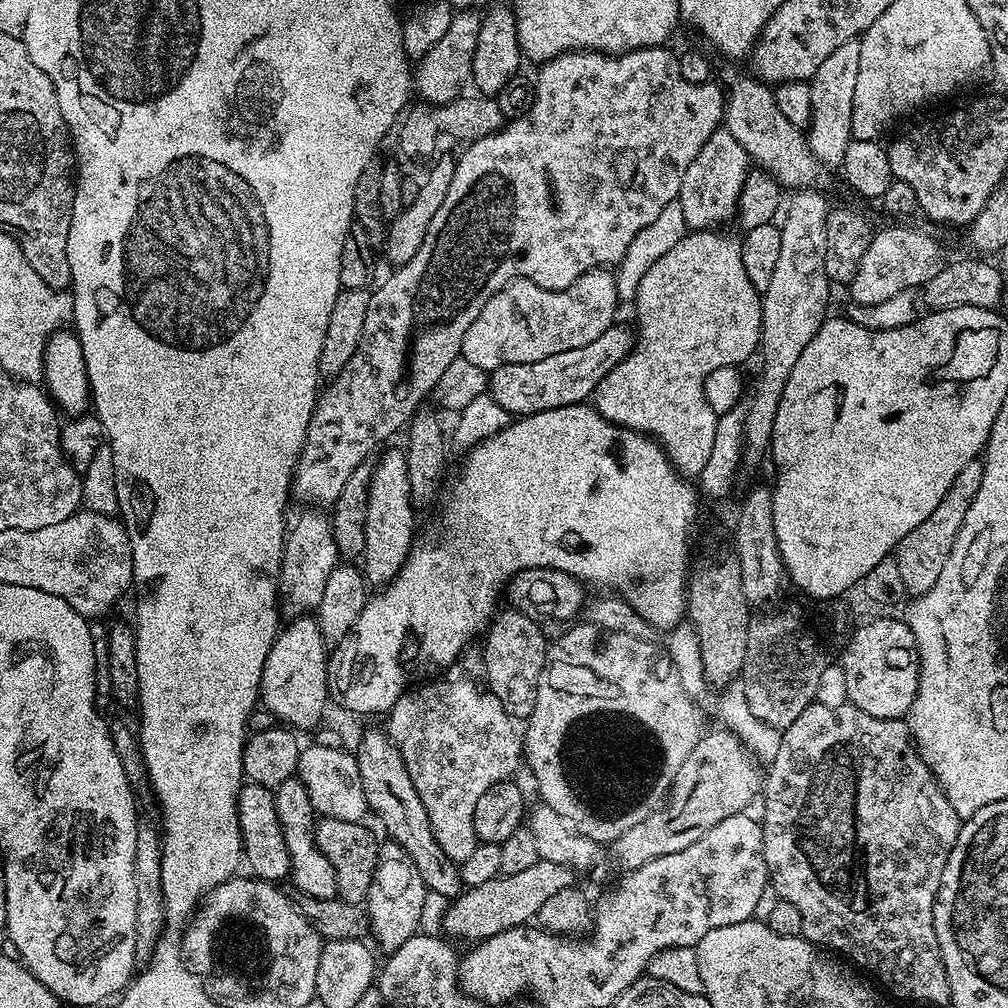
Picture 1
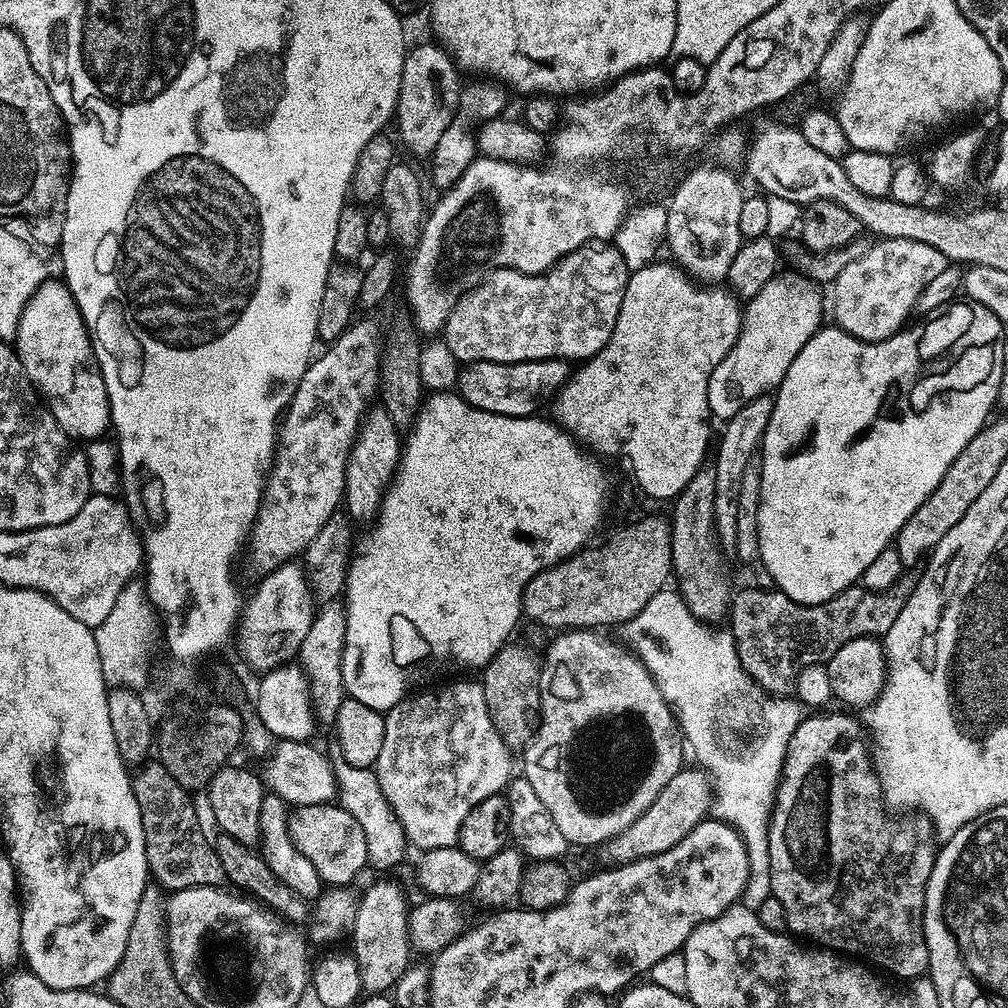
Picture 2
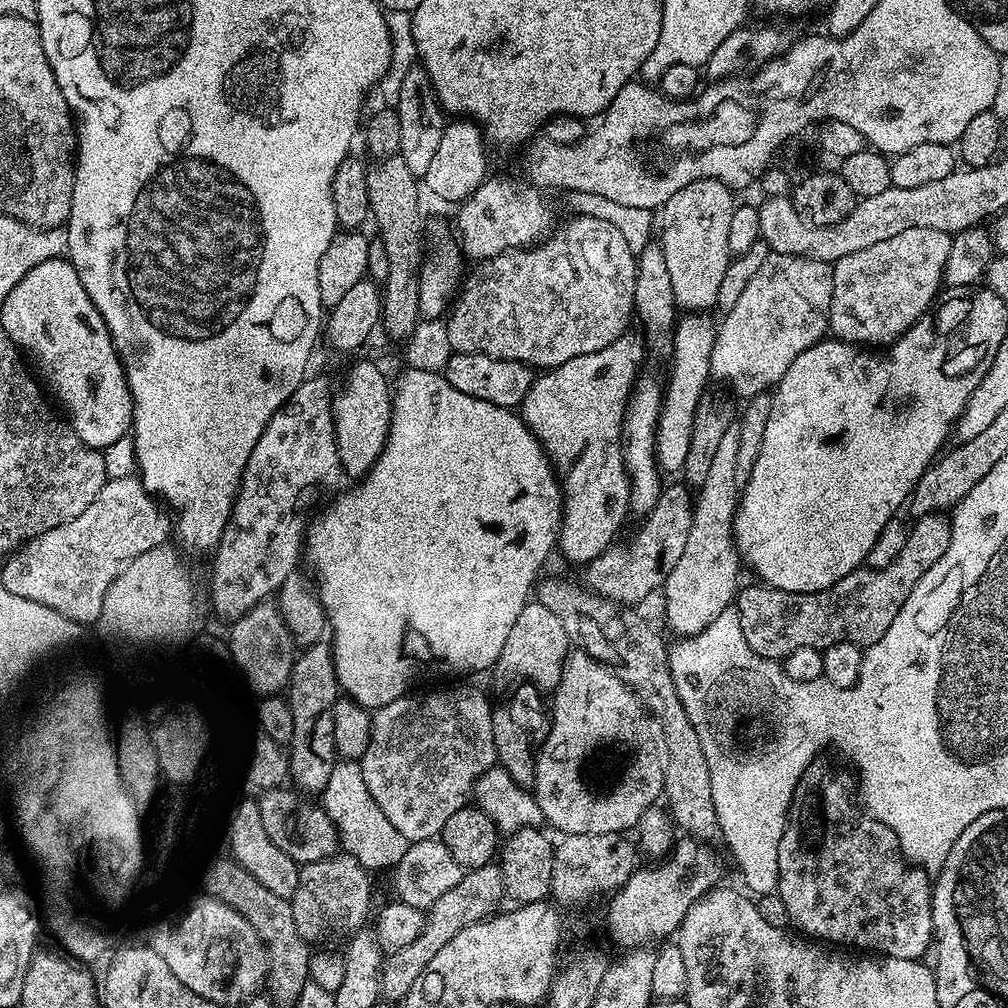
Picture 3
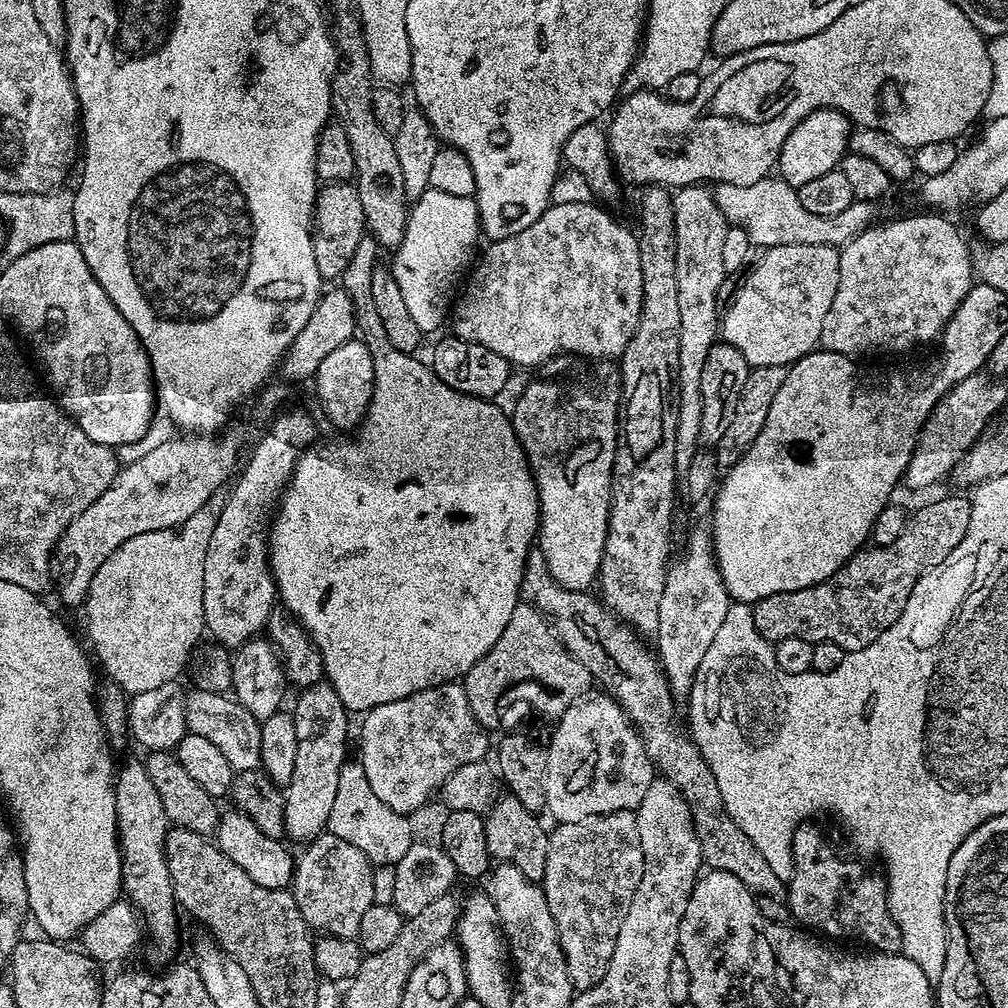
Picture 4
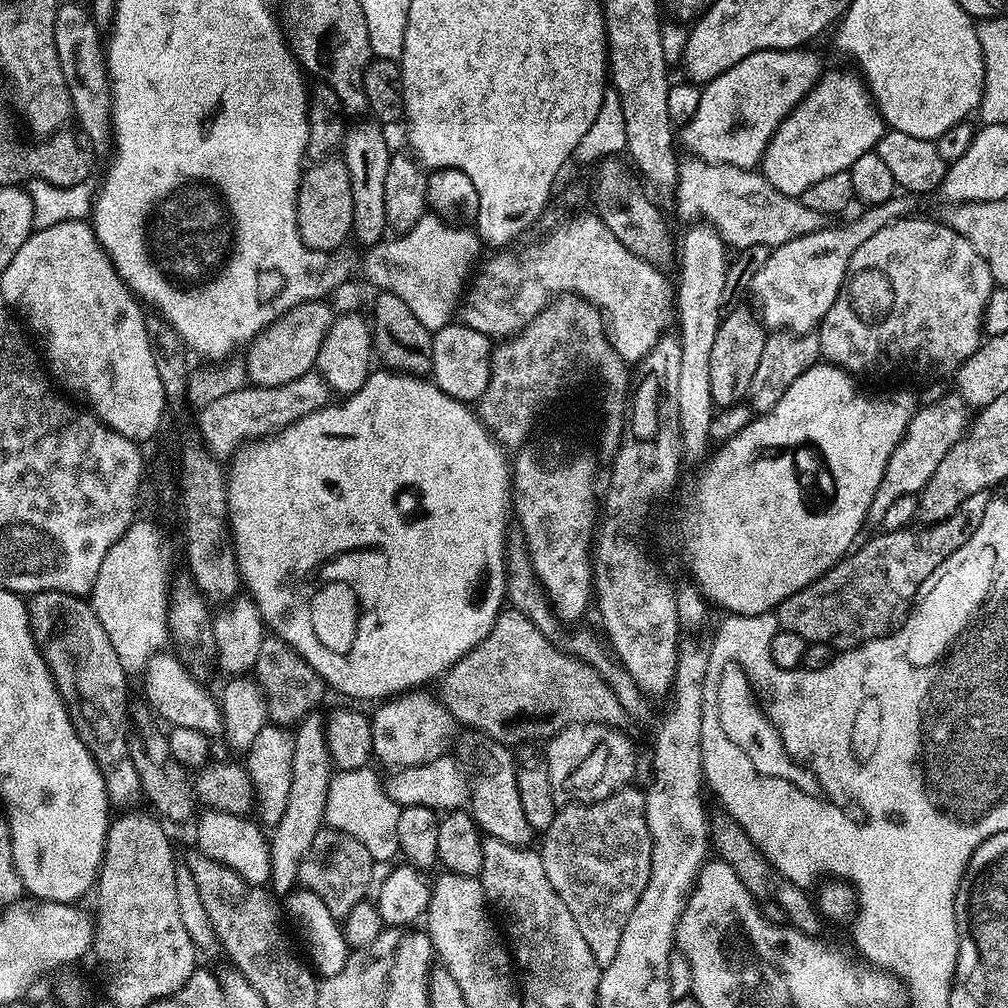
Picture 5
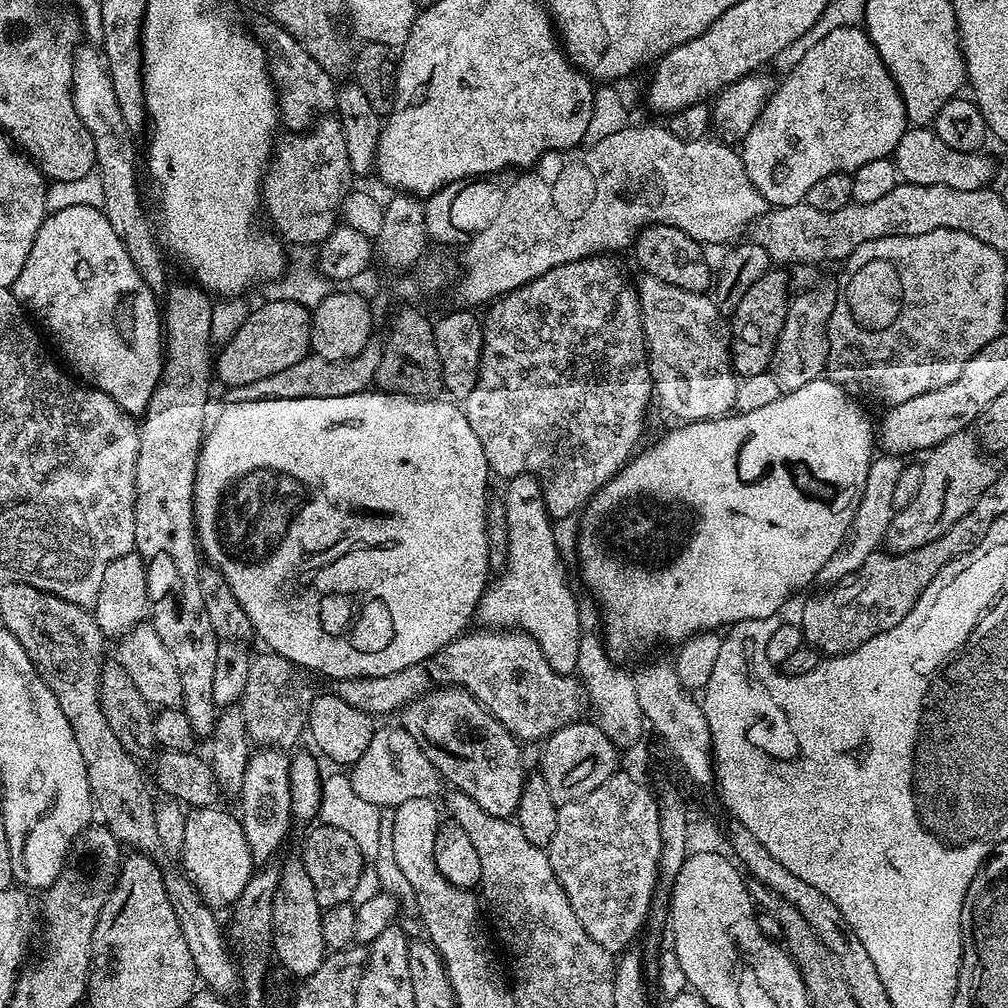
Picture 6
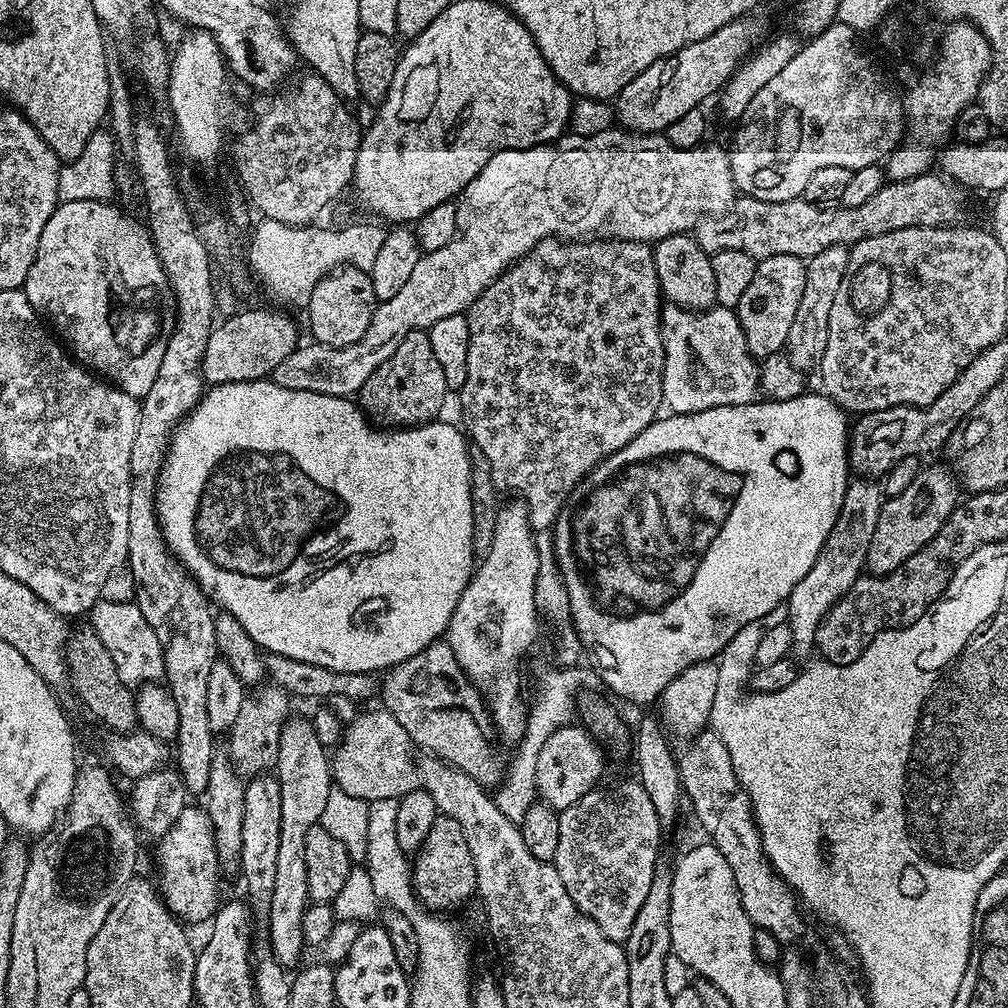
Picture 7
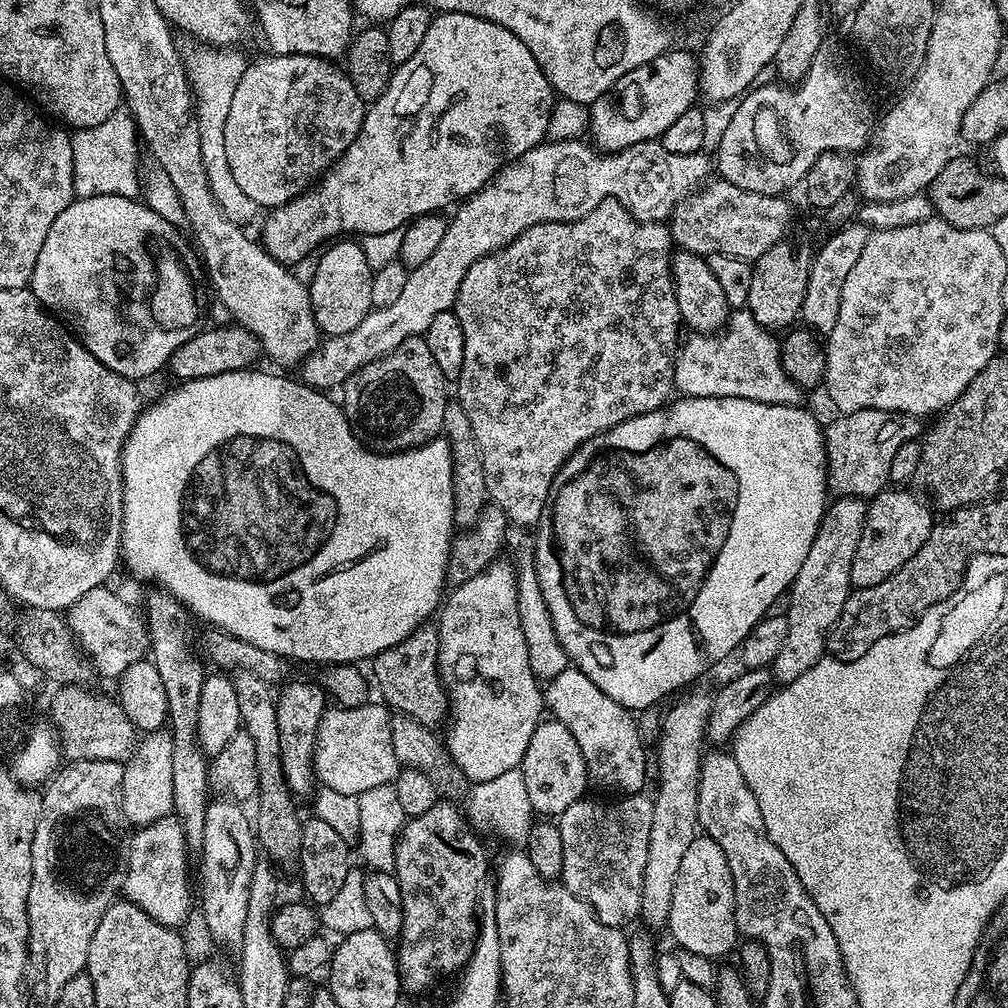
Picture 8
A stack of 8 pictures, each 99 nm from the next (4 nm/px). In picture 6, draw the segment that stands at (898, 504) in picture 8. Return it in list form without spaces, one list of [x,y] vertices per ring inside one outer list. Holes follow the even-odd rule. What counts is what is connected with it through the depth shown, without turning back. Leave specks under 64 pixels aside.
[[[968,430],[943,440],[928,458],[922,464],[922,486],[918,494],[914,494],[910,506],[893,511],[892,521],[884,535],[887,551],[893,554],[918,550],[918,546],[926,546],[926,542],[942,538],[942,534],[946,534],[958,518],[965,516],[976,505],[980,495],[998,475],[998,468],[991,464],[993,461],[982,455],[979,439]]]

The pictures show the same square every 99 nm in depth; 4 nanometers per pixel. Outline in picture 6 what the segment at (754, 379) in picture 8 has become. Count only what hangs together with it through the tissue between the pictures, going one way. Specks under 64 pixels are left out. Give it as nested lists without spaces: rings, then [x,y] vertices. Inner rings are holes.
[[[645,275],[644,281],[638,284],[640,294],[640,313],[644,315],[644,338],[648,350],[648,368],[652,371],[652,383],[654,385],[654,394],[658,400],[664,403],[664,408],[672,416],[677,416],[677,421],[691,422],[693,420],[711,420],[715,417],[731,413],[736,407],[738,390],[741,381],[738,379],[738,373],[732,366],[732,337],[730,335],[730,324],[726,319],[725,313],[720,312],[716,307],[713,297],[708,294],[698,292],[687,292],[678,286],[670,286],[661,280],[655,280],[653,276]]]

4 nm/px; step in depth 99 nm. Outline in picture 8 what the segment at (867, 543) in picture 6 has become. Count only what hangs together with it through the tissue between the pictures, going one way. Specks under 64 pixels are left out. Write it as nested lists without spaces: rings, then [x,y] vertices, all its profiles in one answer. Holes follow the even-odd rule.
[[[841,496],[833,501],[824,509],[810,554],[806,554],[806,562],[802,562],[802,570],[798,570],[786,596],[789,600],[786,642],[770,666],[775,683],[780,686],[794,683],[810,670],[810,666],[825,659],[828,632],[838,614],[842,614],[849,592],[853,591],[850,566],[854,566],[854,550],[858,550],[858,538],[862,538],[868,506],[863,499],[854,496]]]

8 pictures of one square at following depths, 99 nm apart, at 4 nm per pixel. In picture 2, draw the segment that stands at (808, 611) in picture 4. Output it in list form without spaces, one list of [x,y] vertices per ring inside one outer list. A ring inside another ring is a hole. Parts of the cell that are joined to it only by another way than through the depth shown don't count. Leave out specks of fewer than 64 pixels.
[[[853,586],[846,589],[842,594],[830,598],[821,604],[799,604],[791,600],[784,592],[775,587],[769,588],[744,588],[734,596],[734,616],[736,621],[730,625],[730,631],[736,641],[739,650],[740,661],[755,677],[760,678],[764,672],[764,664],[773,668],[774,671],[768,676],[767,687],[776,690],[779,684],[793,681],[793,673],[811,664],[827,664],[850,642],[859,636],[883,637],[894,626],[900,611],[904,606],[904,600],[896,597],[895,591],[872,592],[863,586]]]

